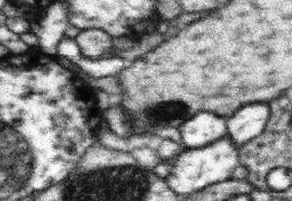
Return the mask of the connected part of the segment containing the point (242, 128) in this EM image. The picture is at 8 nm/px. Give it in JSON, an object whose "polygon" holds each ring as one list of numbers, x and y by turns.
{"polygon":[[266,103,250,104,228,117,227,134,230,139,234,139,233,143,238,149,244,146,244,142,258,137,263,132,270,118,269,107]]}

